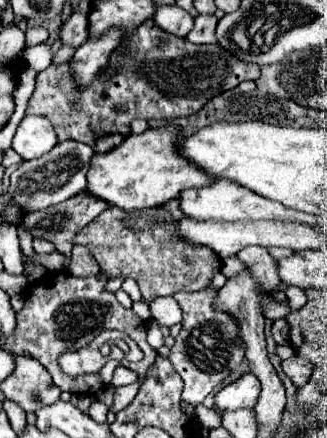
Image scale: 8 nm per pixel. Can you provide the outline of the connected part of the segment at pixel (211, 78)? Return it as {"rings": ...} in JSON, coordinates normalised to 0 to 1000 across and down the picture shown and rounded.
{"rings":[[[465,41],[434,50],[422,73],[410,73],[404,100],[422,110],[422,123],[391,132],[379,155],[343,178],[294,178],[275,201],[239,210],[232,233],[214,233],[232,210],[214,151],[147,151],[110,174],[110,205],[92,224],[80,260],[128,260],[153,269],[183,324],[226,315],[275,329],[287,347],[324,347],[398,311],[398,279],[410,269],[489,274],[495,260],[477,233],[495,219],[526,224],[550,242],[557,265],[581,265],[599,260],[642,224],[722,201],[740,183],[795,178],[795,151],[740,146],[667,100],[599,105],[569,87],[495,73]]]}

